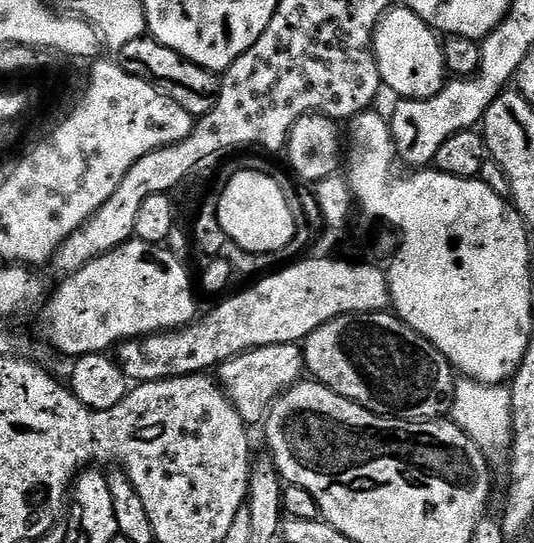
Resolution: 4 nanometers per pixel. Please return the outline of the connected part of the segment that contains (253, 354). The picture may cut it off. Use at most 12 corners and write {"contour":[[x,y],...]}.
{"contour":[[299,344],[254,348],[217,369],[248,426],[304,376]]}

